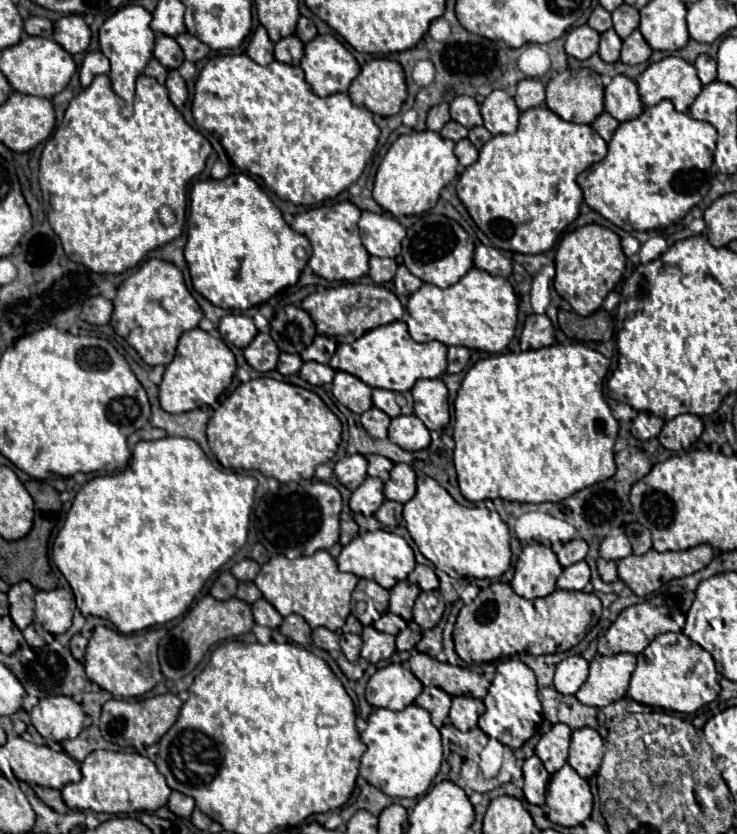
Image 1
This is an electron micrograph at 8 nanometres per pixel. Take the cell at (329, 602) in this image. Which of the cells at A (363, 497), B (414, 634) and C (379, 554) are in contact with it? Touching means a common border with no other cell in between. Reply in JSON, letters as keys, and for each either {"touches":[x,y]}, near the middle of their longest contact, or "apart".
{"A":"apart","B":"apart","C":{"touches":[344,571]}}

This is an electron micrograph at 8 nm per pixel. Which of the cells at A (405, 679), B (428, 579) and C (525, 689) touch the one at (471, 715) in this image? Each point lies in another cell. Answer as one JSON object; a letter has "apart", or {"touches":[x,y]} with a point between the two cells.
{"A":"apart","B":"apart","C":{"touches":[483,713]}}

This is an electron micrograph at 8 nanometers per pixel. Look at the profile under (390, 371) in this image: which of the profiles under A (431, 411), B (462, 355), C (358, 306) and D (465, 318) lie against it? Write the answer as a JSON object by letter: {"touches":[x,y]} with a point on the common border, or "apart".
{"A":{"touches":[424,378]},"B":{"touches":[446,359]},"C":{"touches":[371,329]},"D":{"touches":[419,341]}}

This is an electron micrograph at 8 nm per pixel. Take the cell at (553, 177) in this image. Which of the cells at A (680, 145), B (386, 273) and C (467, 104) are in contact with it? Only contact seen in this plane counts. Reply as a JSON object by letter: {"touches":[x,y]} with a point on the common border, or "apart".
{"A":{"touches":[585,169]},"B":"apart","C":"apart"}

